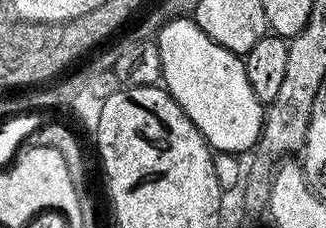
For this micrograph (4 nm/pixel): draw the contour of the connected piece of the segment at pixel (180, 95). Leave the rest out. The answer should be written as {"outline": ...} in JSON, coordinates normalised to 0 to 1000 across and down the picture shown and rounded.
{"outline":[[[549,75],[482,149],[497,294],[497,368],[525,430],[635,614],[675,671],[755,675],[779,658],[807,566],[810,447],[776,417],[752,329],[748,254],[653,189],[586,75]]]}

